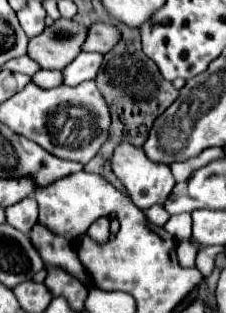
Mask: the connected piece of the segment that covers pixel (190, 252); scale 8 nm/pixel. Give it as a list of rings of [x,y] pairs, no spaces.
[[[181,240],[177,246],[177,256],[179,256],[179,264],[189,268],[195,264],[195,256],[197,256],[197,246],[191,240]]]

